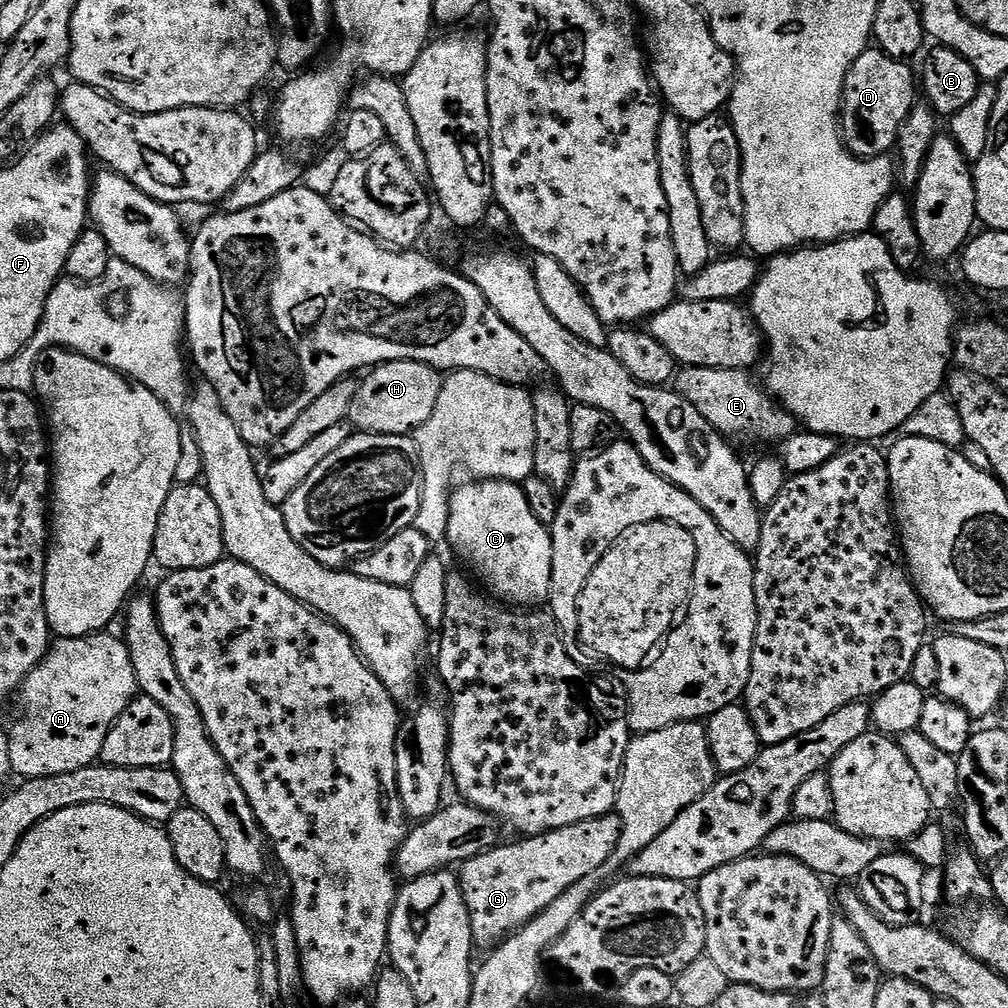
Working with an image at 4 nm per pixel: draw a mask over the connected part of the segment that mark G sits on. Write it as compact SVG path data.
M609 814L555 828L540 836L522 838L518 844L501 843L465 860L458 875L473 937L477 941L499 941L505 934L524 927L550 906L550 902L566 894L570 886L599 872L610 854L614 854L621 838L622 818L619 814Z

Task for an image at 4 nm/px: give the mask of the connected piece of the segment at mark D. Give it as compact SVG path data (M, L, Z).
M869 47L850 66L844 83L844 103L840 109L840 126L844 147L853 156L871 158L891 153L900 135L900 127L917 107L918 76L903 60L887 56L879 47Z

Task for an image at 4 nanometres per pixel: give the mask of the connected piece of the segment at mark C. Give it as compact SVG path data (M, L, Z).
M482 480L472 482L469 488L457 487L450 496L450 511L448 514L448 534L447 543L452 543L452 548L476 571L475 579L485 584L493 592L497 601L503 602L508 606L540 606L547 601L548 591L550 590L550 578L552 577L552 533L538 517L532 513L532 508L528 505L528 496L523 492L519 483L511 480Z

